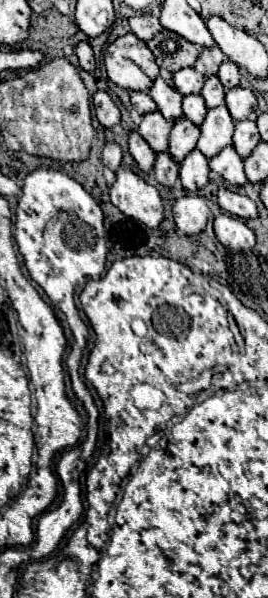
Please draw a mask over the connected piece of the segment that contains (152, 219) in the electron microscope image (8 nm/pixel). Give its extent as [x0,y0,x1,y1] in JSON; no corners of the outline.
[111,169,163,229]

